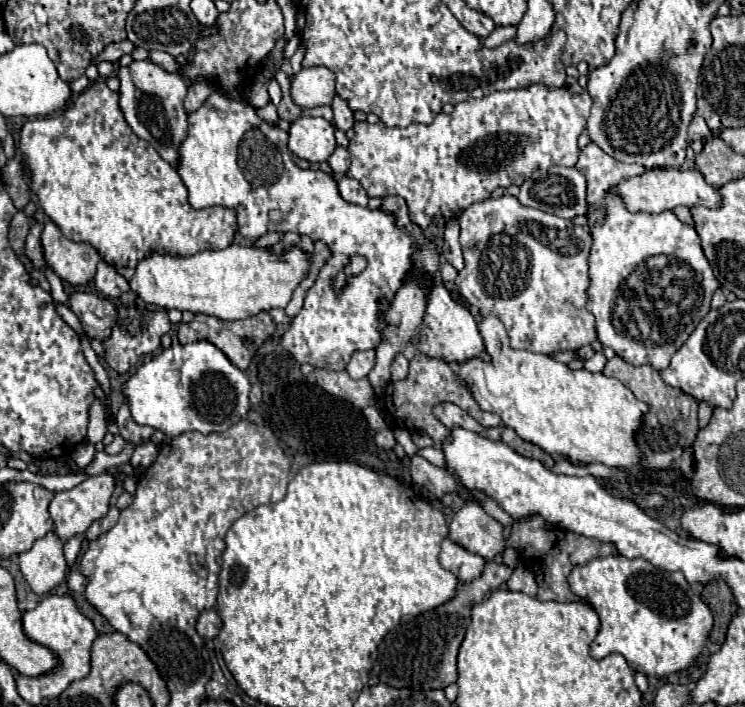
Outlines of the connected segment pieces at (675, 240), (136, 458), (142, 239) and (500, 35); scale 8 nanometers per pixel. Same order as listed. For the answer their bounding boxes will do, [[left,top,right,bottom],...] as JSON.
[[576,143,720,371],[130,441,158,467],[18,79,238,267],[483,26,517,47]]

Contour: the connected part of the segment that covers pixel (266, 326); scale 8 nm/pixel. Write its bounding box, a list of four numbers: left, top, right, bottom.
[178,311,276,371]

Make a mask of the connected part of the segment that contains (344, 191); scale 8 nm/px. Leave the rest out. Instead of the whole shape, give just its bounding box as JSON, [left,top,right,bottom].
[338,177,368,207]

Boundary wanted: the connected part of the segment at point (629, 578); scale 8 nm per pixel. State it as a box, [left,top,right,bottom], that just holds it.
[568,553,712,675]

